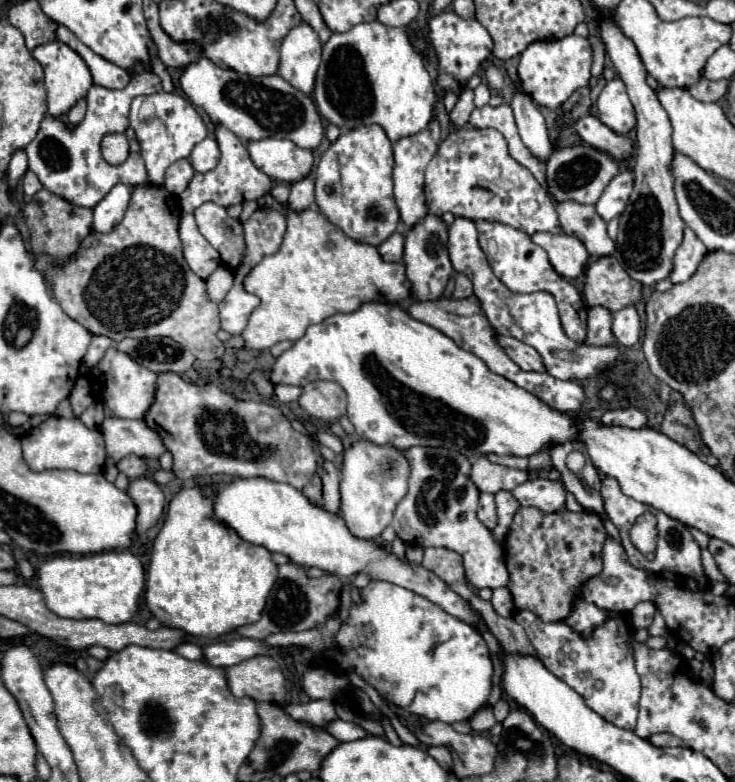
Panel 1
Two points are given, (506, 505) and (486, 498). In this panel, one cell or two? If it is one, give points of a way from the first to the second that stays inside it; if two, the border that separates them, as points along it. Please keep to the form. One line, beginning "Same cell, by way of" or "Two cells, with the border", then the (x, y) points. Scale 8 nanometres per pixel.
Two cells, with the border (492, 530), (495, 529), (498, 523), (494, 494)

